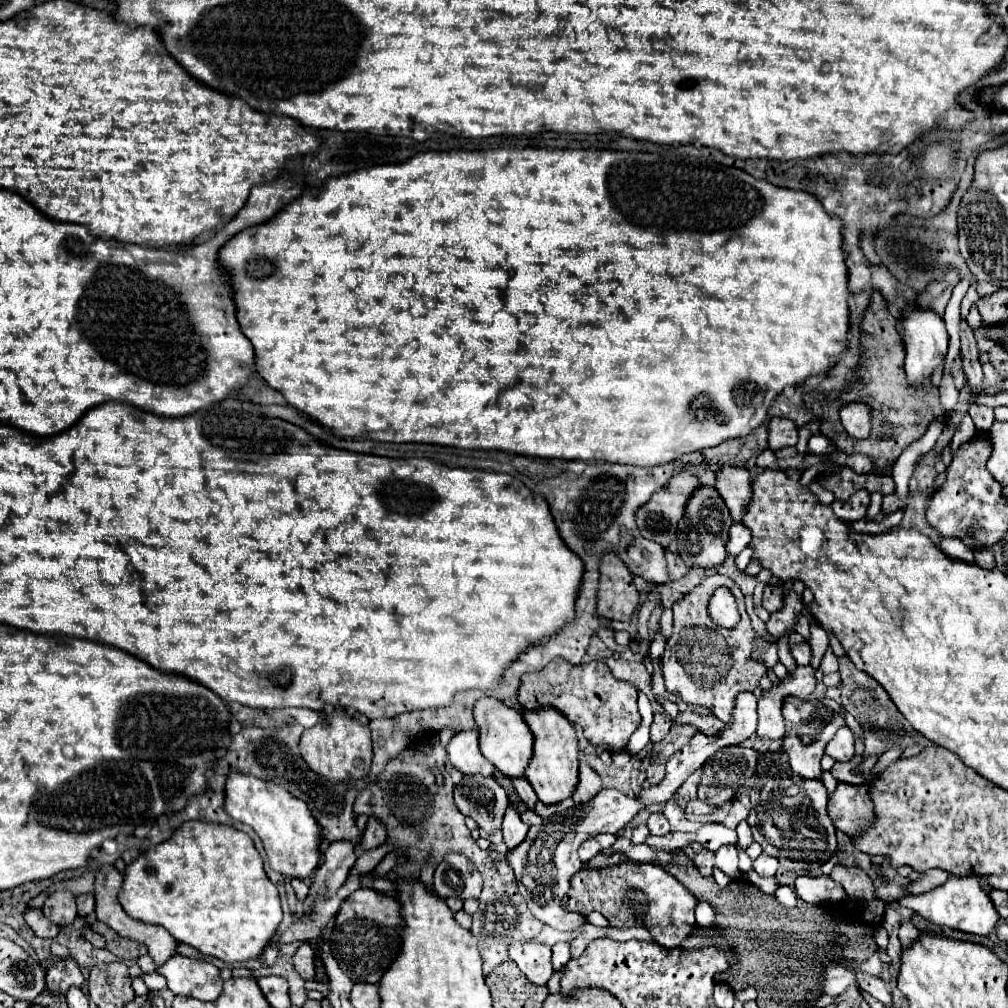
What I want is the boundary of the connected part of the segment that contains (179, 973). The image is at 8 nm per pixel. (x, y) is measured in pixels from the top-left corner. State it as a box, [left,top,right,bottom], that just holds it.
[157,955,223,1001]

